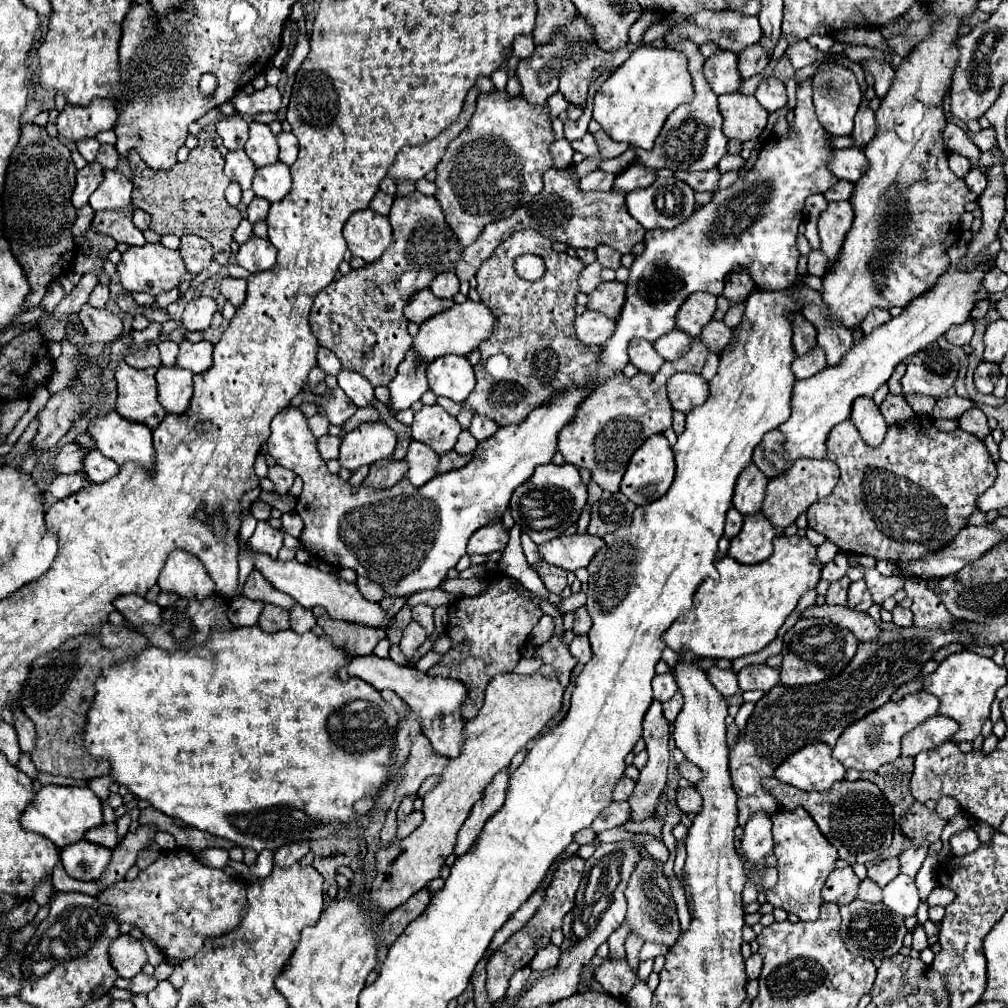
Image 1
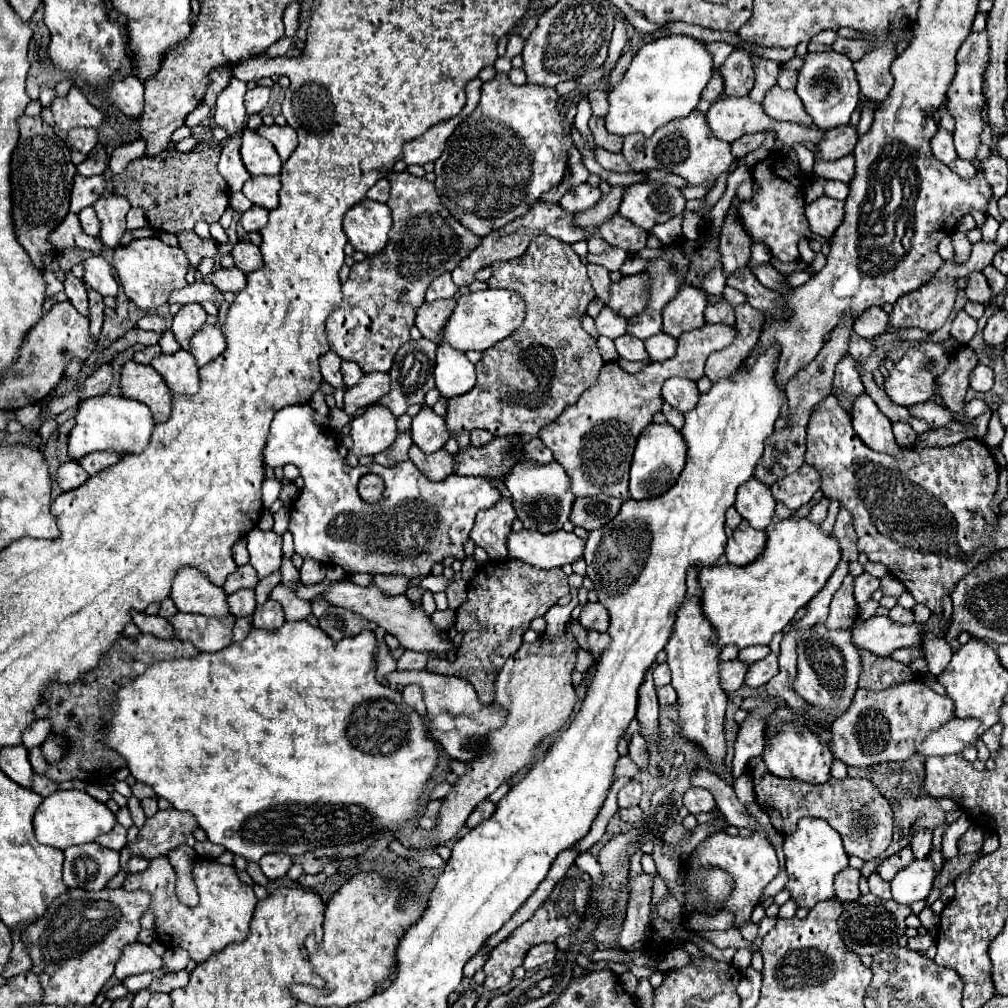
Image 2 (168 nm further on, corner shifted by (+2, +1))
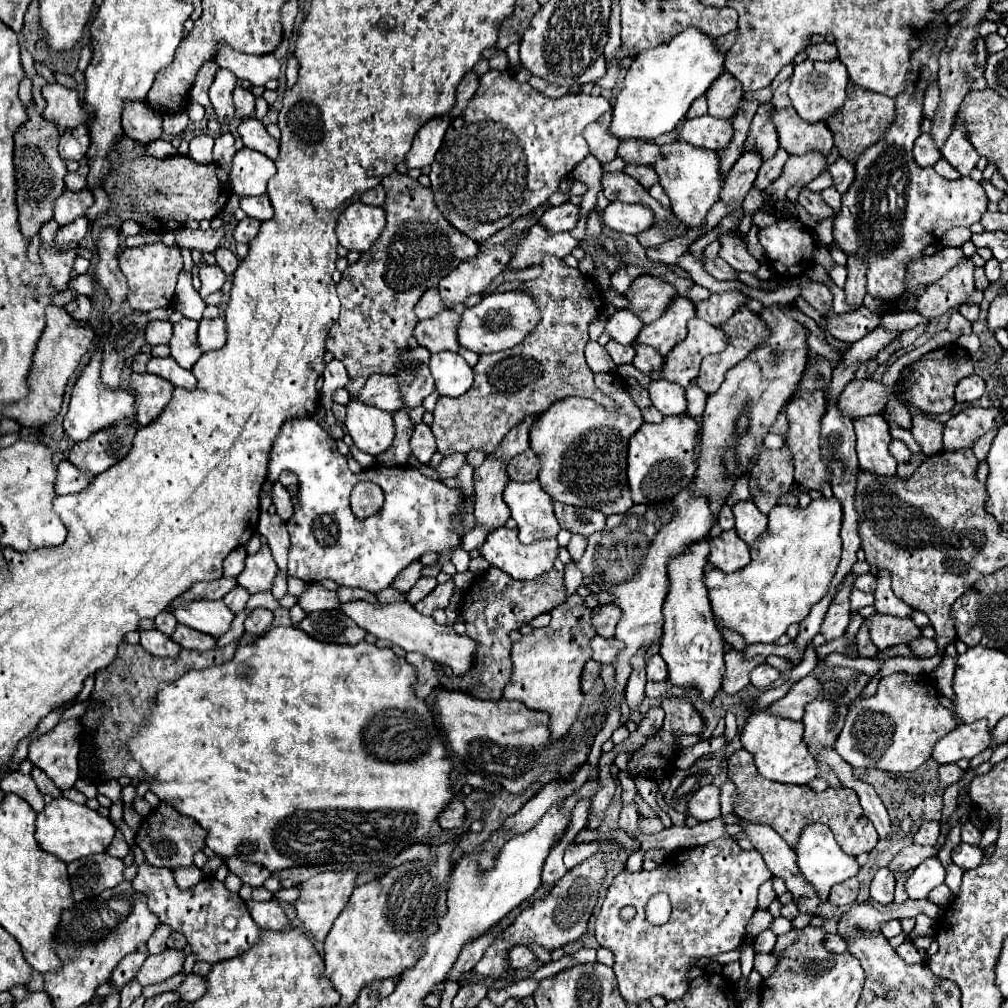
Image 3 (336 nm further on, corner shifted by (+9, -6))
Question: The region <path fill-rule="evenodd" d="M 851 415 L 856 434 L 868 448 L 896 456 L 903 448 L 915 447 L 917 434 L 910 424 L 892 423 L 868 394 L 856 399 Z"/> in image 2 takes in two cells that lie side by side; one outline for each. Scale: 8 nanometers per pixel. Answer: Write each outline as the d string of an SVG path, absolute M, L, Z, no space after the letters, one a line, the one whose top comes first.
M868 394L856 399L851 415L856 434L868 448L890 456L901 452L900 445L895 442L893 423Z
M894 422L893 433L895 436L895 442L900 445L900 449L915 447L917 434L916 431L910 427L910 424L907 424L907 422Z

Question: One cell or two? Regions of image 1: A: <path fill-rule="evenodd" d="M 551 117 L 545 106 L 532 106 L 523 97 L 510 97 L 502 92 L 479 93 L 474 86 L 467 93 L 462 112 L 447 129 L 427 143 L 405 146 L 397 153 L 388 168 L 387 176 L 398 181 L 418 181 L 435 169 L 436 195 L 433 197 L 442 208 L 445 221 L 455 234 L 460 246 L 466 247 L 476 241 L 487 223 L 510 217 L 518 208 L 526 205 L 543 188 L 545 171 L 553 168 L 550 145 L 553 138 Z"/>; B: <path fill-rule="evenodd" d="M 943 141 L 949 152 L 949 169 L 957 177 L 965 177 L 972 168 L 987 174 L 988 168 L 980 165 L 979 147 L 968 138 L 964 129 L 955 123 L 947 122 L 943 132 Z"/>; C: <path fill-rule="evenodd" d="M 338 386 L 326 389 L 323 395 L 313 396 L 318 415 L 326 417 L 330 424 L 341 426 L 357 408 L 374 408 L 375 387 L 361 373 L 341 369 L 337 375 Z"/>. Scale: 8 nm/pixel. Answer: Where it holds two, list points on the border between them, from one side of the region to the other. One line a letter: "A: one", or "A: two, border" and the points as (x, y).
A: two, border (479, 93), (475, 100), (475, 107), (470, 120), (447, 145), (435, 169)
B: two, border (949, 152), (958, 152), (973, 167)
C: two, border (339, 385), (341, 390), (357, 407)

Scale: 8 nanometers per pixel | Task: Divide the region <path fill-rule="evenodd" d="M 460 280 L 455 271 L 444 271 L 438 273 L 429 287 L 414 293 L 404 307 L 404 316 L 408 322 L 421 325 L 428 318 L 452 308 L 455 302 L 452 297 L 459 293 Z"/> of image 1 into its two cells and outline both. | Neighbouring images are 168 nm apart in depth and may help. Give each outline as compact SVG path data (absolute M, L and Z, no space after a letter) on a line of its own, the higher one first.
M444 271L434 277L434 280L430 282L429 288L435 297L452 299L456 293L459 293L460 280L458 280L455 271Z
M424 287L421 291L414 293L403 312L408 322L417 323L420 326L423 321L452 308L453 305L455 302L452 299L435 297L429 287Z

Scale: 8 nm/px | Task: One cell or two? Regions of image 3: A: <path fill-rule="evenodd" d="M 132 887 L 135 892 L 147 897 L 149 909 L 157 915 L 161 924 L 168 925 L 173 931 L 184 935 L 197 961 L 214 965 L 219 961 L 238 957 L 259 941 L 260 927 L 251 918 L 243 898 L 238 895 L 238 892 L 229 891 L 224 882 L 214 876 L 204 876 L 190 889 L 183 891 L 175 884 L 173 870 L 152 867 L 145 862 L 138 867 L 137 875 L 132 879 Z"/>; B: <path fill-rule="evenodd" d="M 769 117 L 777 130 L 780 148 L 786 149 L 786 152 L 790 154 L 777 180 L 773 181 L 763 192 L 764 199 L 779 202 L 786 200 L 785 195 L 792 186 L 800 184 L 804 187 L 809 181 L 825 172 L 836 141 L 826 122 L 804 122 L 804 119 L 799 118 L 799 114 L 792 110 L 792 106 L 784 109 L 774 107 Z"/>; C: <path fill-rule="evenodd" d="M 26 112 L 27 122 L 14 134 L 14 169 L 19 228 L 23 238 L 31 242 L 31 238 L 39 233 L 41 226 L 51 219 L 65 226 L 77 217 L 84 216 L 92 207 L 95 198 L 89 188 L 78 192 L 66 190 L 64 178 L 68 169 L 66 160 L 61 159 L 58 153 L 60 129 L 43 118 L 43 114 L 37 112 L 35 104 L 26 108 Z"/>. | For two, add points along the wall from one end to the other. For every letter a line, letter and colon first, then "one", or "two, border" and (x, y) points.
A: one
B: two, border (790, 155), (819, 150), (828, 157)
C: two, border (65, 190), (53, 203), (54, 218)

